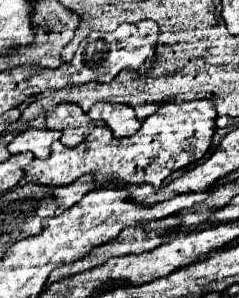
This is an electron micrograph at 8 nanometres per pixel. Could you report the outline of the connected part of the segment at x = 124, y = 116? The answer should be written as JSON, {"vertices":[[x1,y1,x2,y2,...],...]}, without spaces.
{"vertices":[[97,102,89,110,89,118,91,120,103,120,111,128,111,132,119,138,133,136,141,128,141,122,135,116,135,108,129,104]]}

